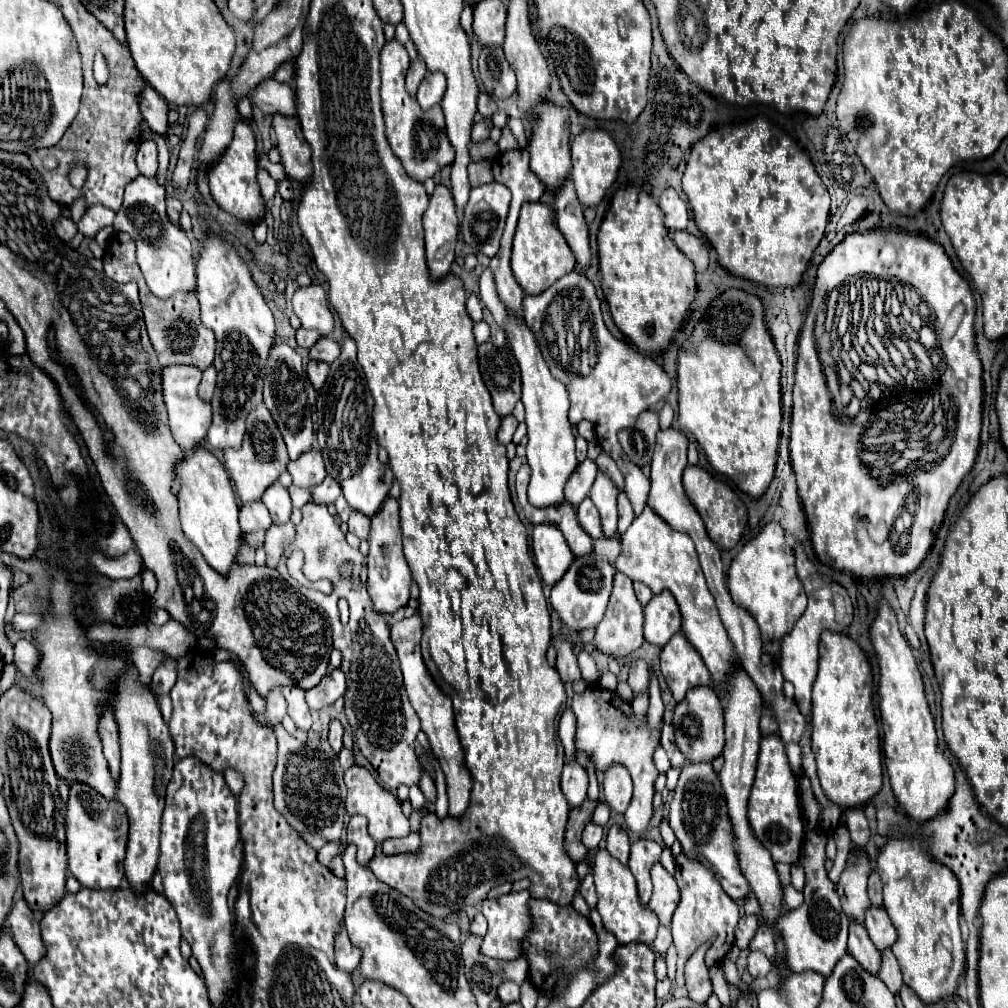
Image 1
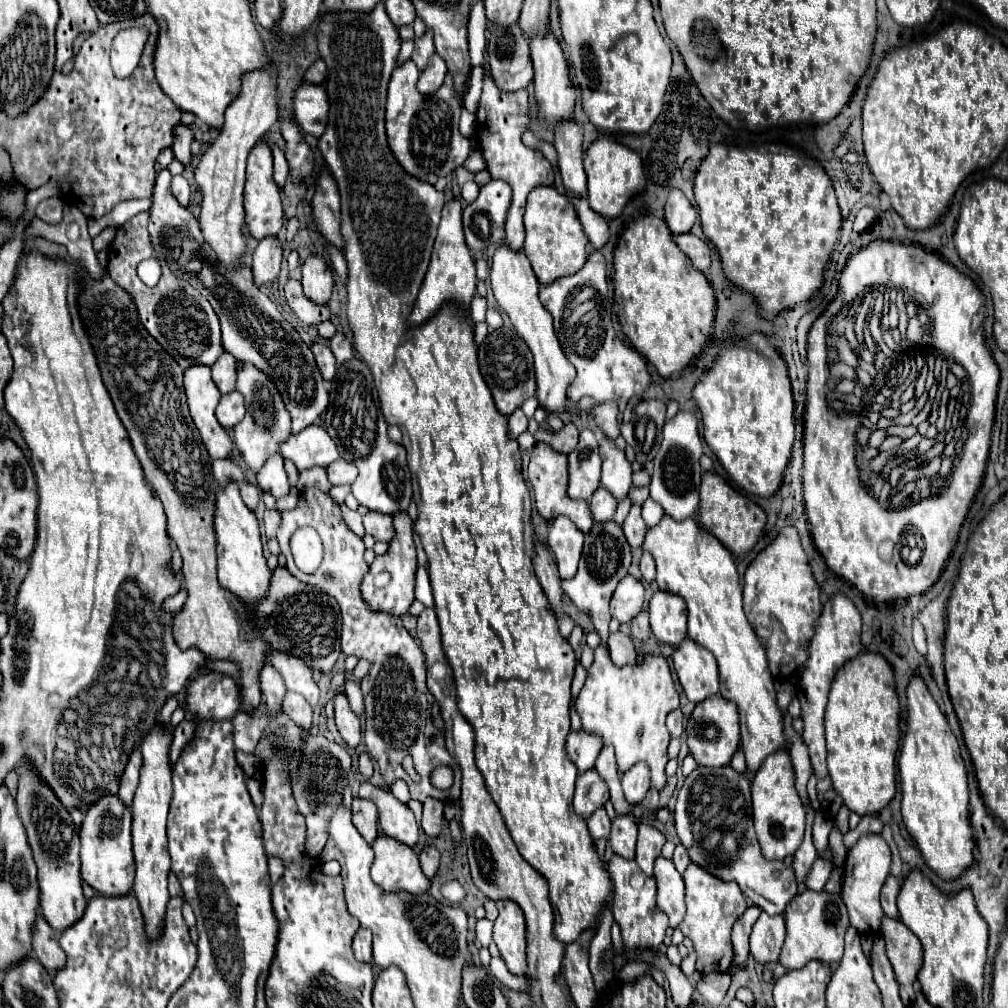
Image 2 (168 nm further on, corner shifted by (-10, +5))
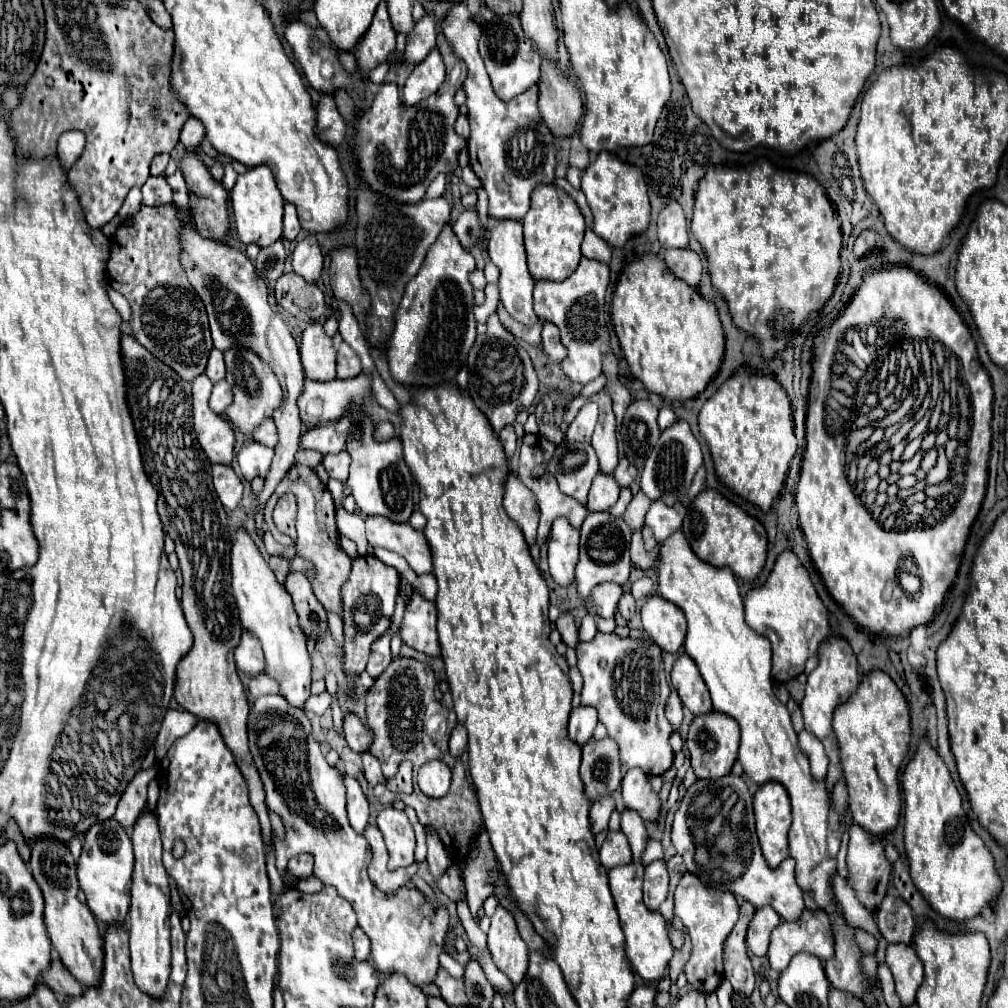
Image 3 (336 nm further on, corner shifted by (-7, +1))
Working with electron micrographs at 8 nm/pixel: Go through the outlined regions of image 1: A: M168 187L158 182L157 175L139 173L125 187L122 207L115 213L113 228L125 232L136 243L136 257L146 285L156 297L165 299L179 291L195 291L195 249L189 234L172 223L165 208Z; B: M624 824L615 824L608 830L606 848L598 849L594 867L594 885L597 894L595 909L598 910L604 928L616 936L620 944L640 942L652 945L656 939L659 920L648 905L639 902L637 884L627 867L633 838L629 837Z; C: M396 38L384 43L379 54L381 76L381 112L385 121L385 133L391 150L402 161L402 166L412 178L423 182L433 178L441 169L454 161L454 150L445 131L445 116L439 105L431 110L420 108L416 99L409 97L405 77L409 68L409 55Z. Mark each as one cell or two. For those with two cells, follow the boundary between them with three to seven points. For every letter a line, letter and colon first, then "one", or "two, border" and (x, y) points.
A: one
B: two, border (606, 847), (612, 856), (626, 865)
C: one

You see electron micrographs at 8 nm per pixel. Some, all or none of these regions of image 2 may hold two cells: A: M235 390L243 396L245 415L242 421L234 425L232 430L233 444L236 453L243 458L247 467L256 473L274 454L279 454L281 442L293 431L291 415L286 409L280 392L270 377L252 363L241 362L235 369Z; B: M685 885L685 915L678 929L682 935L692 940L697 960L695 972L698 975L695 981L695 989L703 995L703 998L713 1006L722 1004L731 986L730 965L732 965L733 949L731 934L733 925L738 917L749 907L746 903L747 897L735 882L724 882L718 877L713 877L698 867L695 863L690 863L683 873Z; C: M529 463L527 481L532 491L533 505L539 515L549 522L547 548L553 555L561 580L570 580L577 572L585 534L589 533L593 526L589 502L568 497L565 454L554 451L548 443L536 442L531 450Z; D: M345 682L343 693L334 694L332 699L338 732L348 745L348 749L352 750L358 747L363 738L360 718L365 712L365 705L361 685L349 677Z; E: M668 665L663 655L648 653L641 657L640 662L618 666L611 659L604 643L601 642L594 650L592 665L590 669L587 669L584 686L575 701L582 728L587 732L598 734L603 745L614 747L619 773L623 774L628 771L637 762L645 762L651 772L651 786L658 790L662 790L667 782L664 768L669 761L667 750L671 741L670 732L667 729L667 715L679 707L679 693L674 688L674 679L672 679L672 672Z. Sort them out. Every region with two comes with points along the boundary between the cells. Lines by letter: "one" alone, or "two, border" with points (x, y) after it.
A: one
B: two, border (727, 971), (715, 971), (698, 976)
C: two, border (549, 522), (556, 516), (566, 516), (584, 534)
D: two, border (344, 693), (349, 707), (359, 718)
E: one

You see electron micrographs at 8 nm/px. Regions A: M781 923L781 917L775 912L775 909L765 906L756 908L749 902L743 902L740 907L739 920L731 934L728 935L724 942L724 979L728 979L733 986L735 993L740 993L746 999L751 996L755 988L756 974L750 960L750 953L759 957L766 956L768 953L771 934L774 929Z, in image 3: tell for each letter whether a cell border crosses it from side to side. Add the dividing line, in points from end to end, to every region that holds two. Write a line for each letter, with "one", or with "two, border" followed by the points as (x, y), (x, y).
A: two, border (756, 908), (748, 922), (745, 934), (745, 944), (750, 952)

